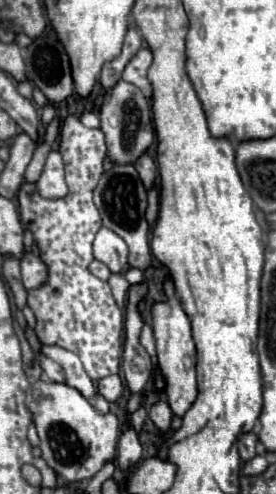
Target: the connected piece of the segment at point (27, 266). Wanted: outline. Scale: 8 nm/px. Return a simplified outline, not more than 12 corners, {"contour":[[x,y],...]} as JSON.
{"contour":[[26,253],[20,259],[26,289],[46,281],[46,265],[38,255]]}

